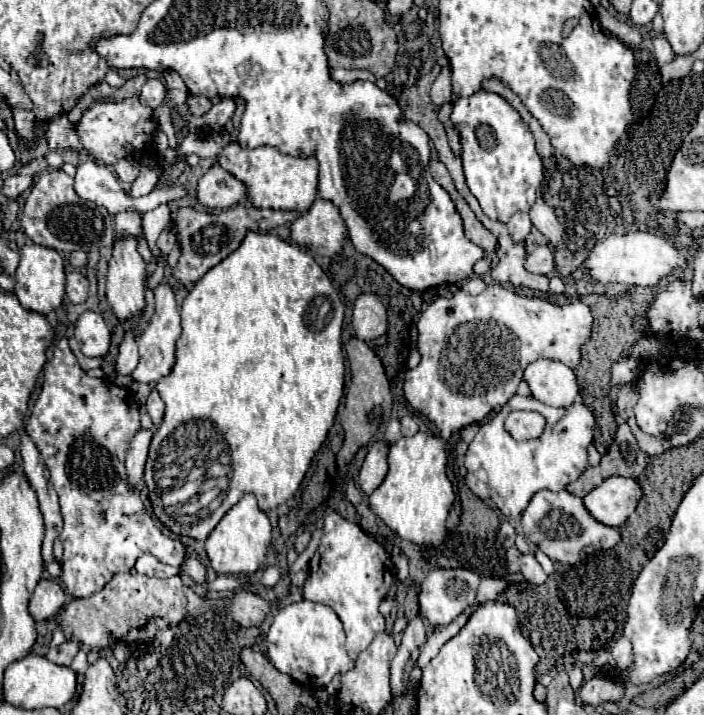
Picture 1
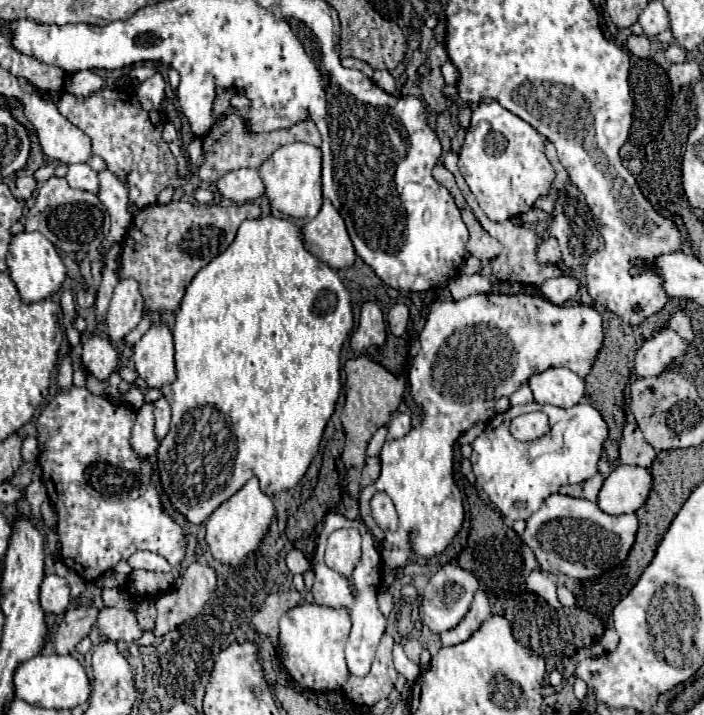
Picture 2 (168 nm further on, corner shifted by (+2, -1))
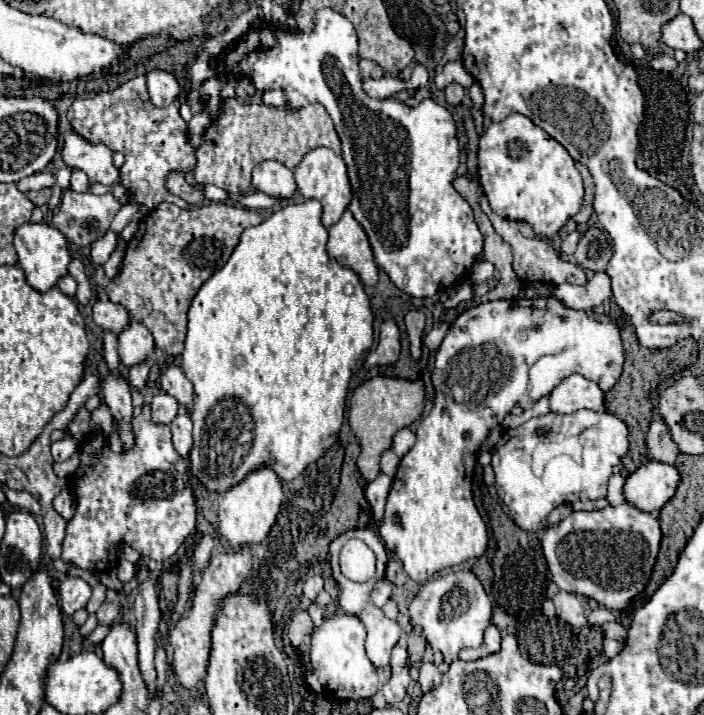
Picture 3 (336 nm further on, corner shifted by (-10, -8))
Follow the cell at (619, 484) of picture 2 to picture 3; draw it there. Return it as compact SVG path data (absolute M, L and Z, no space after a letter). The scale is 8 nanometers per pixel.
M646 461L626 477L624 497L630 505L646 513L660 513L664 503L678 487L678 469L674 465Z

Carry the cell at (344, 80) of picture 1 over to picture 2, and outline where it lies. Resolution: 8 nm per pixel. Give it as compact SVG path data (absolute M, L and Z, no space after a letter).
M344 58L342 64L348 66L348 68L356 68L356 70L360 70L360 72L364 72L368 78L372 78L372 68L370 68L366 62L358 60L358 58Z

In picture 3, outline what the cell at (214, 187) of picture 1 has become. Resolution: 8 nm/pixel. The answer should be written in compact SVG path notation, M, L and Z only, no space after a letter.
M262 161L252 173L252 187L270 197L286 199L296 193L296 181L290 169L278 161Z

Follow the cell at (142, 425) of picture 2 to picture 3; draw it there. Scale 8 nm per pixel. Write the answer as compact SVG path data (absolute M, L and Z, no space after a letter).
M160 393L152 399L150 403L150 413L152 413L152 423L156 425L170 425L170 421L178 413L178 401L166 393Z

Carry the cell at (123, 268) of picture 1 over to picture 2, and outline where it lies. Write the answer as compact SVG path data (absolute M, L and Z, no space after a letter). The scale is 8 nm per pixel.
M120 280L110 300L106 326L110 342L122 342L124 336L138 326L144 316L144 298L134 280Z

